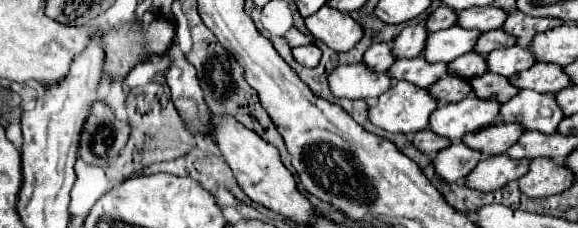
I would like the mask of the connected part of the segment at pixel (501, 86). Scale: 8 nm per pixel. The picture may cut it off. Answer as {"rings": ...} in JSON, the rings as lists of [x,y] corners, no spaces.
{"rings":[[[485,72],[483,76],[473,78],[471,86],[473,86],[473,92],[477,98],[487,100],[491,94],[495,94],[501,104],[505,104],[507,100],[511,100],[519,92],[519,88],[513,86],[505,76],[499,76],[493,72]]]}

